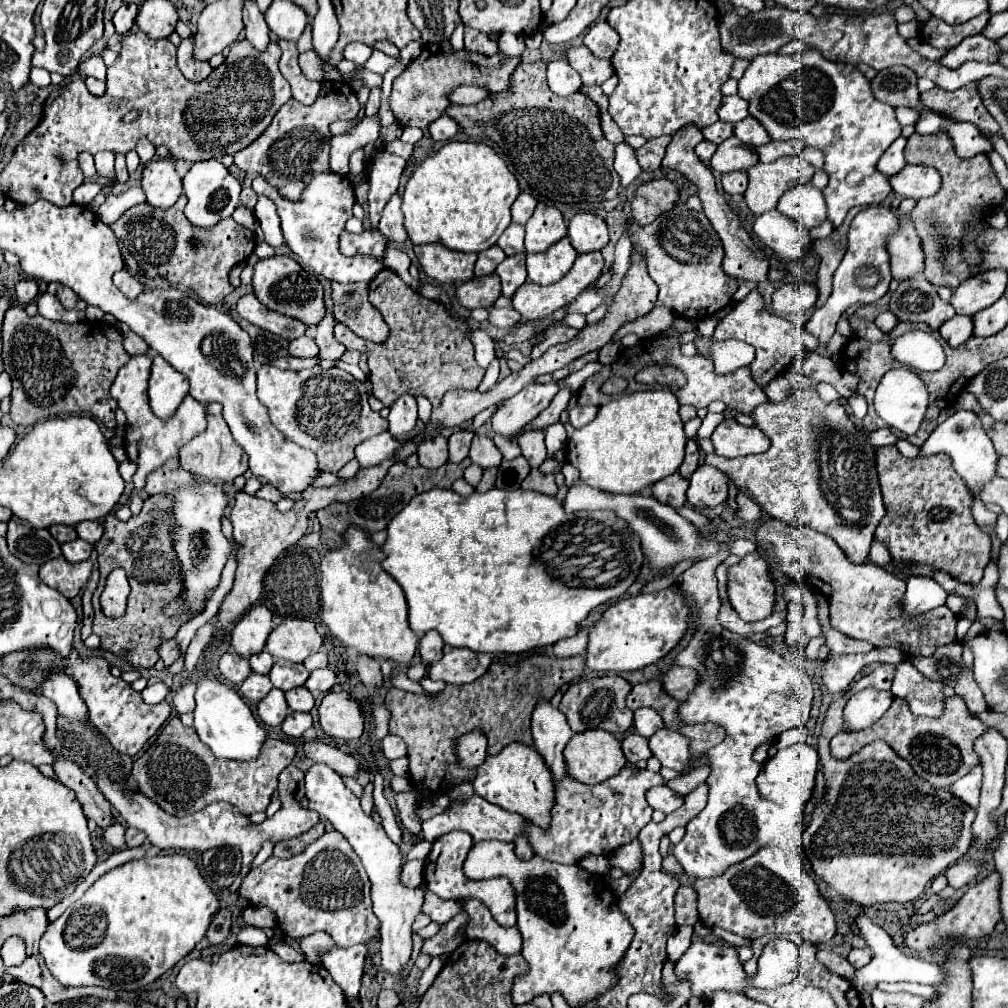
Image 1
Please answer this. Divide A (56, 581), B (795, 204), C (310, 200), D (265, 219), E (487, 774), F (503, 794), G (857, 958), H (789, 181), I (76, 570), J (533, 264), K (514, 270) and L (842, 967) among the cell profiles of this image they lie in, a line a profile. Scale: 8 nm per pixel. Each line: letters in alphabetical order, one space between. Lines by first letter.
A I
B
C
D
E F
G
H
J
K
L

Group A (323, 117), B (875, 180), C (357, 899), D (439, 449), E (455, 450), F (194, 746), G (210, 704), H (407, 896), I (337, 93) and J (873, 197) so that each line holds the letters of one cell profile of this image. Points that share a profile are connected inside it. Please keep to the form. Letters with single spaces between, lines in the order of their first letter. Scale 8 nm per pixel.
A I
B J
C
D
E
F
G
H

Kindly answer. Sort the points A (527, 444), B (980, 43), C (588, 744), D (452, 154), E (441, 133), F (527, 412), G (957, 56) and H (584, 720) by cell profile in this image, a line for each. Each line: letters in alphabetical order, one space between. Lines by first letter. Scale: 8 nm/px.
A
B G
C
D
E
F
H

